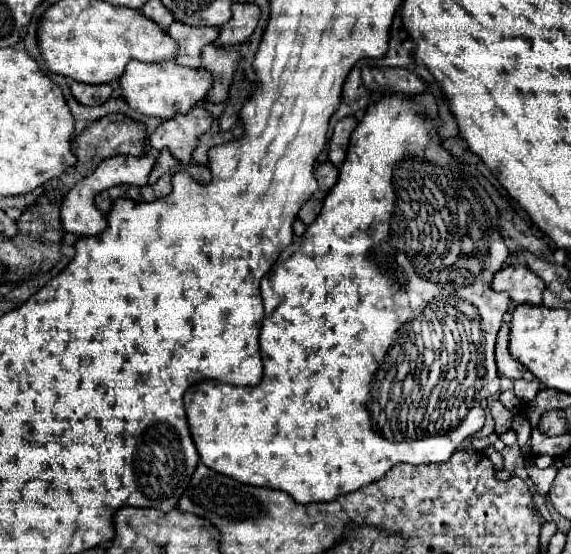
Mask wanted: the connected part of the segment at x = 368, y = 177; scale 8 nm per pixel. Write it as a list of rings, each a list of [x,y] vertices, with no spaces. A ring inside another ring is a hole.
[[[385,94],[381,102],[367,110],[357,130],[353,130],[347,158],[339,170],[339,180],[325,196],[321,214],[313,224],[307,226],[305,234],[299,240],[295,240],[279,254],[275,266],[261,280],[261,296],[265,304],[265,320],[259,336],[261,358],[265,366],[263,380],[257,386],[245,388],[221,384],[217,380],[203,380],[195,386],[189,386],[183,396],[193,442],[201,456],[201,462],[211,470],[235,478],[241,484],[283,490],[301,504],[329,502],[337,496],[355,492],[371,482],[381,480],[383,474],[397,464],[445,462],[453,456],[455,450],[459,450],[459,446],[469,436],[475,436],[483,428],[485,412],[481,408],[481,402],[499,392],[499,372],[493,358],[495,338],[501,328],[503,314],[511,306],[511,300],[505,292],[491,290],[491,278],[507,260],[509,250],[499,234],[497,206],[491,202],[489,194],[481,188],[475,176],[461,174],[459,162],[447,150],[443,150],[441,140],[431,138],[433,128],[435,122],[425,120],[421,116],[421,106],[409,102],[407,96]],[[439,302],[467,302],[477,308],[479,318],[463,318],[461,312],[437,312],[435,308]],[[441,382],[445,382],[443,390],[447,392],[447,396],[433,396],[433,390]]]

